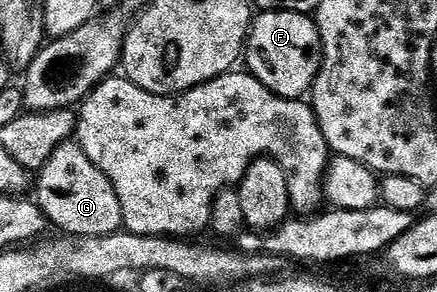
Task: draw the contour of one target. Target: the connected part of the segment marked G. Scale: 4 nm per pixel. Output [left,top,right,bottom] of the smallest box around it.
[33,140,123,237]

